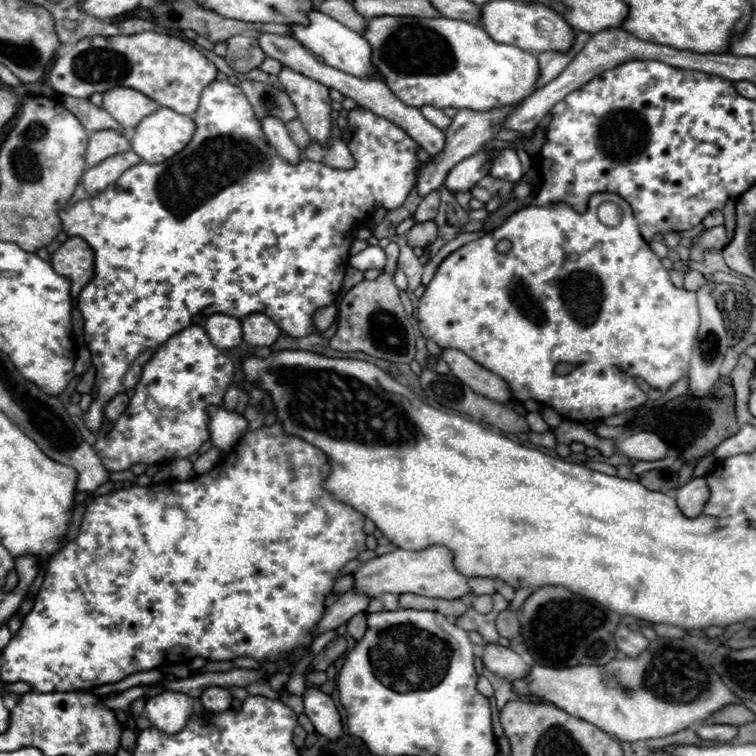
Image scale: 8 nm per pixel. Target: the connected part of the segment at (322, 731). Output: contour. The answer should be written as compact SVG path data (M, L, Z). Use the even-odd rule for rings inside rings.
M306 687L302 701L304 715L312 721L318 735L324 735L326 739L338 739L342 735L340 713L326 693L322 693L318 687Z

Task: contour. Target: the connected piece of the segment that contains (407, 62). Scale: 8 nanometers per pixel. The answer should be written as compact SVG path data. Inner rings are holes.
M374 17L364 29L364 39L372 47L372 67L390 91L410 107L434 105L440 109L474 109L514 105L534 93L538 79L538 59L514 45L496 43L476 23L432 17Z

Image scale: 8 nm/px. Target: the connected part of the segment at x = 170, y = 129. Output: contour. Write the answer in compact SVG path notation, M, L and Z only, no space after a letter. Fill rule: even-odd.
M158 107L138 123L130 143L142 161L162 163L190 143L194 129L196 127L188 115Z

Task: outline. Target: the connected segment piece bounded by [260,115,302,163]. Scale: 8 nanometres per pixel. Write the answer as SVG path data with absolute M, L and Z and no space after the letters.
M266 115L260 123L262 123L262 131L264 131L268 143L278 151L278 155L282 155L288 163L298 163L302 159L300 149L296 147L296 143L292 143L292 139L286 131L286 125L278 117Z

